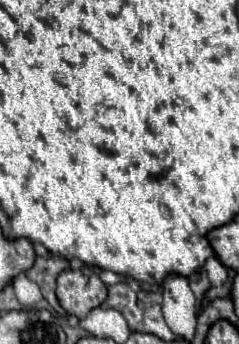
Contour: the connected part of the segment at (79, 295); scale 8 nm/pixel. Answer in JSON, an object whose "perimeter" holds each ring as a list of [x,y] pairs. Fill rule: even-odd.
{"perimeter":[[[85,265],[77,271],[63,271],[57,277],[57,299],[69,315],[81,321],[107,299],[107,287],[101,283],[95,269]]]}

